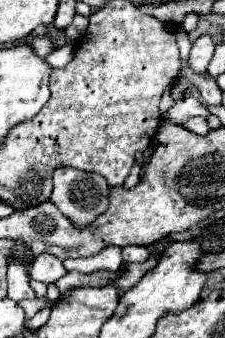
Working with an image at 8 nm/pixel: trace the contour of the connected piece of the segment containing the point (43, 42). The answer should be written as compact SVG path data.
M31 36L27 38L27 43L34 47L34 51L39 57L45 57L58 49L58 47L54 46L56 41L49 39L47 36Z

